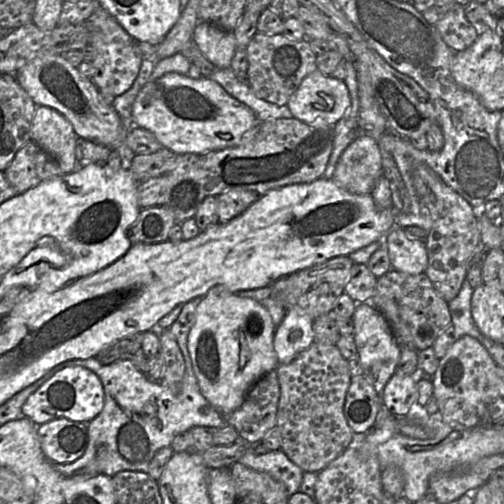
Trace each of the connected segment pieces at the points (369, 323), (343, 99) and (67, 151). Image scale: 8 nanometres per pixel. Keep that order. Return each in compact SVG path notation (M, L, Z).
M371 302L357 304L353 321L354 340L364 375L368 377L378 394L382 396L386 384L396 373L401 346L384 315Z
M317 69L303 79L287 106L293 117L304 123L335 126L350 104L345 81L324 75Z
M38 106L31 124L31 140L53 157L63 174L78 168L76 142L78 136L72 124L58 111Z

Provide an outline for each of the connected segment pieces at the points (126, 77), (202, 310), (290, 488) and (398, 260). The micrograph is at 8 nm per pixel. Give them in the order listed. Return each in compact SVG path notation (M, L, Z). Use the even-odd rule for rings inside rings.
M100 6L89 18L87 26L91 33L90 46L95 50L95 59L91 63L92 82L99 91L120 96L132 87L139 74L143 56L137 42Z
M223 286L203 296L188 336L188 350L202 395L222 415L237 410L251 386L279 364L273 347L275 325L259 301L237 295Z
M250 446L238 462L271 475L284 485L289 497L300 490L304 471L292 462L282 449L257 453L253 446Z
M395 226L383 238L392 269L408 274L425 273L428 266L428 254L425 241L410 239L404 228Z

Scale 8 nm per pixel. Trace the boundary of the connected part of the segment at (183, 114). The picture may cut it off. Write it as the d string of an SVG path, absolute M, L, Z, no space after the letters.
M167 73L148 82L138 93L132 107L135 125L151 132L164 148L177 155L204 154L242 144L243 137L259 124L254 112L230 96L210 78L192 79L188 75Z

